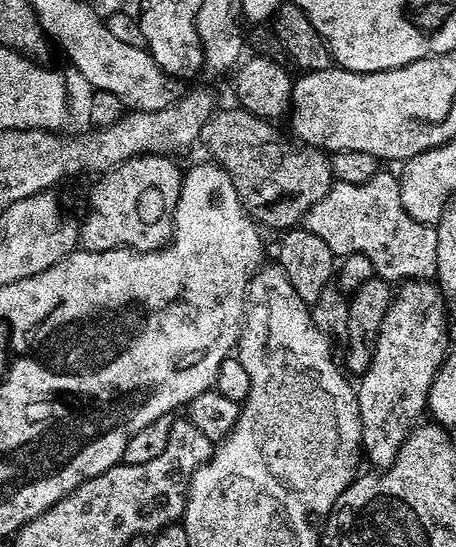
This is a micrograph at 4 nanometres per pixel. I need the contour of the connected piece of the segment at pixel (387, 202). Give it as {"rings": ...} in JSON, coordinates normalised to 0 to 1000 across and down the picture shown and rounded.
{"rings":[[[833,311],[825,316],[825,322],[816,329],[803,331],[798,336],[752,336],[730,335],[728,346],[702,364],[700,369],[686,377],[675,393],[667,399],[664,415],[678,417],[689,428],[697,428],[697,435],[706,435],[706,442],[715,442],[715,450],[724,450],[728,466],[739,472],[752,472],[757,468],[774,468],[776,464],[794,464],[811,472],[822,503],[849,516],[888,516],[888,514],[936,514],[941,508],[954,506],[961,497],[961,428],[954,415],[945,410],[928,410],[917,406],[908,399],[899,399],[899,391],[890,391],[890,384],[882,377],[882,355],[877,353],[877,331],[866,320],[860,322],[844,311]]]}

